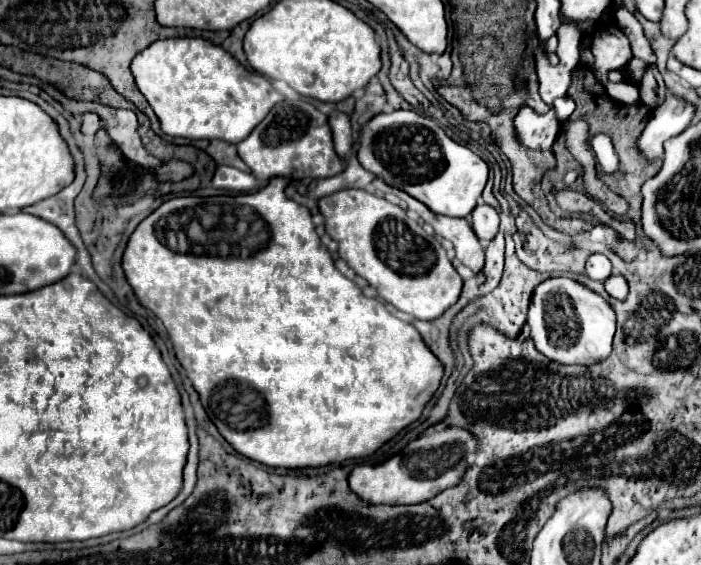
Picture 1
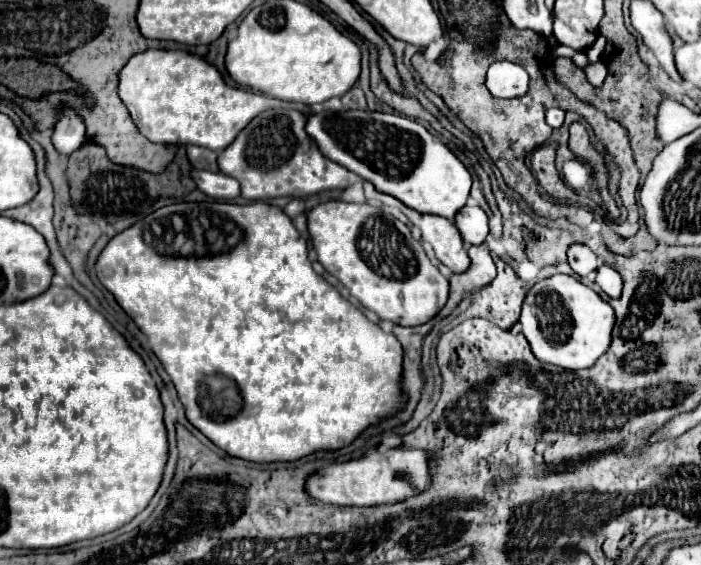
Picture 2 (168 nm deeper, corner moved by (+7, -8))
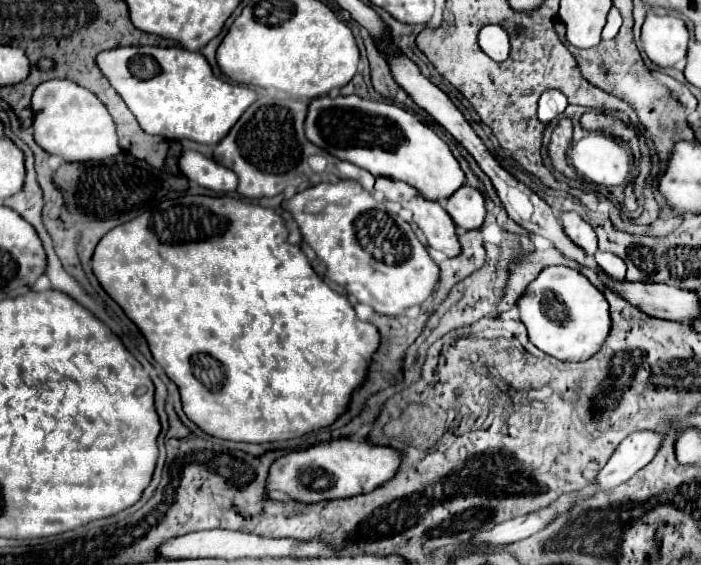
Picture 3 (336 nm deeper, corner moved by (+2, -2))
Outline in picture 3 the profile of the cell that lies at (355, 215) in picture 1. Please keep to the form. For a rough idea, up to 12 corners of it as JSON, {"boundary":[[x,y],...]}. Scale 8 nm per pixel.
{"boundary":[[357,182],[283,202],[360,320],[433,296],[439,266]]}

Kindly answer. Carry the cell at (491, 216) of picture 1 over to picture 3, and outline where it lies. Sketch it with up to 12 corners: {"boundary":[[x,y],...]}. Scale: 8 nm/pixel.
{"boundary":[[463,186],[447,212],[463,230],[479,230],[487,214],[485,196]]}

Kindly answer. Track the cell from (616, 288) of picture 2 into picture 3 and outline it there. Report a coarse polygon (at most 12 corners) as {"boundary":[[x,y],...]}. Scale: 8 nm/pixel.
{"boundary":[[609,252],[595,262],[613,280],[625,280],[625,262]]}

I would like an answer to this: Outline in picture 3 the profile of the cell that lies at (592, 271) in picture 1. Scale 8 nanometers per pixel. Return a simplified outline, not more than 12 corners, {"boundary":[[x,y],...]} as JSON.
{"boundary":[[565,212],[561,224],[587,256],[597,252],[597,236],[581,216]]}

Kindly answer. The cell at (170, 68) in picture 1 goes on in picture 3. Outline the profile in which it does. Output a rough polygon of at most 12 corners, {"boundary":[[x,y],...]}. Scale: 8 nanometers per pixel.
{"boundary":[[199,52],[97,58],[147,134],[219,144],[257,100]]}

